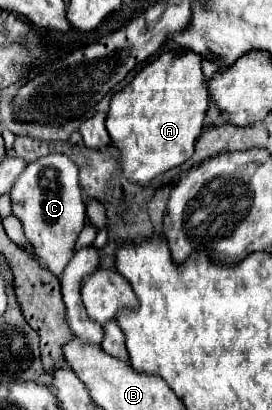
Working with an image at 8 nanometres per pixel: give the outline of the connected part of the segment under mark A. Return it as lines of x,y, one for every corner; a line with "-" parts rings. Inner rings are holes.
165,51
111,97
107,131
121,151
119,161
129,181
145,185
155,175
181,165
193,155
193,145
201,135
209,109
201,59
193,51

